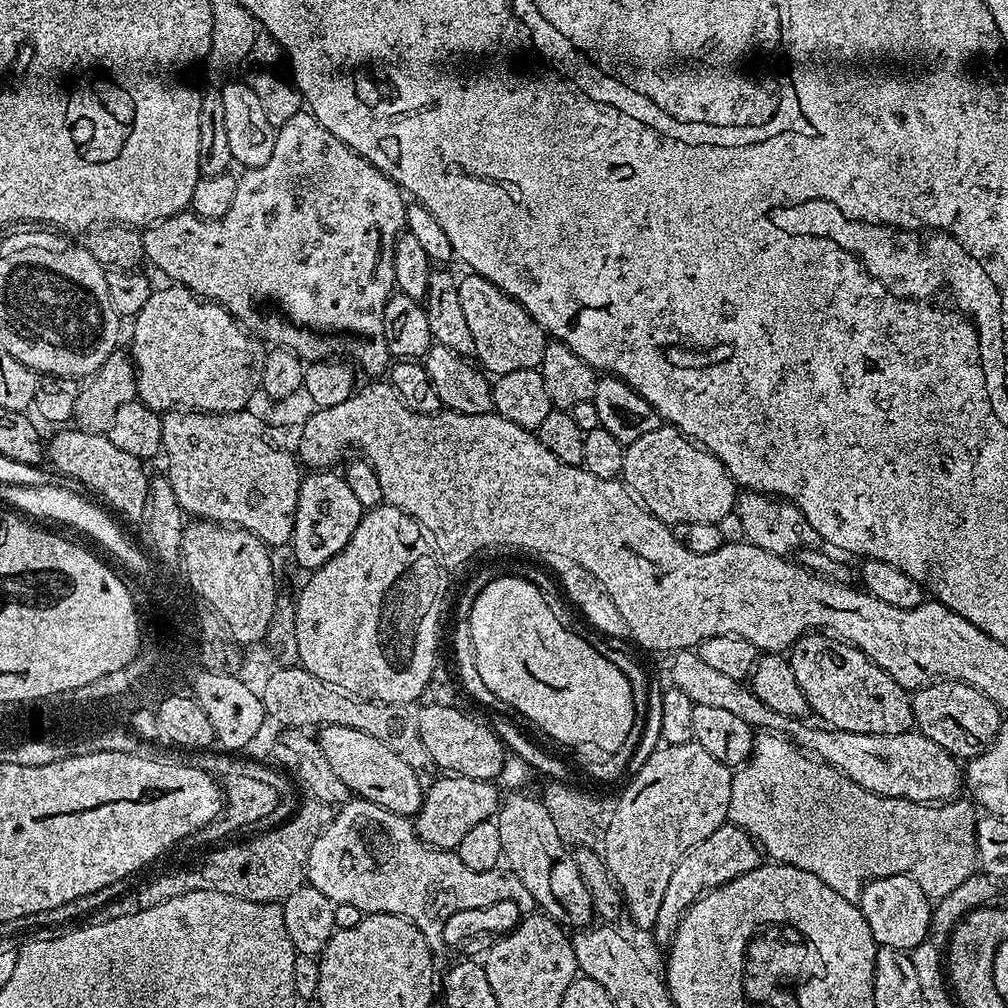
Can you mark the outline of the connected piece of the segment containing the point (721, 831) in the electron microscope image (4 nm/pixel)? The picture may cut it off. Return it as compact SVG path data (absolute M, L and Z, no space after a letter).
M725 822L722 826L718 826L718 830L714 830L714 834L710 834L710 838L702 838L702 842L698 842L698 846L690 849L682 858L682 862L678 862L666 886L666 895L662 897L662 906L658 906L658 918L654 929L657 942L664 944L663 946L671 945L676 927L680 925L686 910L697 898L712 888L717 888L760 867L761 863L762 852L752 839L752 835L734 823Z

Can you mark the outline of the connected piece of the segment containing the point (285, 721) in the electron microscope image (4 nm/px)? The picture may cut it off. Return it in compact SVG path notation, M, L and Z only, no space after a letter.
M298 664L293 665L293 668L273 669L268 675L261 700L264 704L265 713L271 719L273 717L278 723L288 726L287 729L302 730L311 728L310 726L318 728L326 725L336 725L362 730L363 733L370 734L372 738L378 738L384 745L389 746L394 754L398 754L402 758L402 762L406 762L408 766L417 772L422 772L426 766L429 767L430 761L426 754L426 746L423 745L422 738L418 734L415 713L407 705L382 703L376 700L367 700L364 697L353 696L352 693L334 686L333 683L315 677L314 674L310 674L309 671L301 668Z

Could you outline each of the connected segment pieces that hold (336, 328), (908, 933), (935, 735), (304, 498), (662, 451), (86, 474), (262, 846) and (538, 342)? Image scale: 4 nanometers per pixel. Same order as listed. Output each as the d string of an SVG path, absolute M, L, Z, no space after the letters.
M301 110L294 114L286 123L276 129L276 141L274 142L274 154L266 166L250 168L241 175L237 182L237 193L230 202L230 208L221 217L216 219L204 219L196 215L192 210L178 212L165 220L158 220L155 224L149 224L143 229L145 254L147 261L160 272L165 272L169 281L182 284L192 292L212 299L223 305L227 312L236 317L249 333L255 334L261 341L272 346L291 348L300 355L301 360L313 362L327 360L338 353L349 352L366 371L369 377L376 378L389 367L390 353L388 340L384 337L384 311L386 302L392 296L396 285L394 272L394 250L396 240L407 225L407 210L409 205L404 202L405 193L395 184L383 167L372 164L366 157L360 156L342 138L330 134L322 122L307 110Z
M878 876L867 881L860 891L858 907L879 947L911 950L930 934L933 901L909 876Z
M938 680L928 683L911 693L912 719L915 731L922 733L930 742L938 742L942 750L957 758L971 758L991 744L998 734L1002 709L982 690L974 690L961 680Z
M312 470L301 479L296 507L296 522L292 527L290 548L296 551L296 560L307 570L321 568L338 550L350 542L358 522L365 514L362 502L358 502L354 490L336 470Z
M671 426L650 430L625 447L622 480L648 511L669 526L682 522L716 524L723 515L735 511L738 486L721 460Z
M64 426L53 440L46 444L46 452L52 456L52 464L64 476L77 480L89 488L89 493L97 492L99 499L106 502L109 509L121 512L136 520L150 508L150 476L144 473L141 457L118 450L114 442L103 431L85 431L79 426Z
M308 796L304 800L295 807L292 815L276 827L248 840L212 850L190 864L164 872L149 883L140 884L131 892L91 912L89 923L101 925L114 918L130 917L131 914L141 913L150 906L161 905L170 898L193 893L194 890L212 890L259 904L282 902L305 883L310 846L336 813L333 805L323 803L321 799Z
M461 275L458 281L462 309L474 340L474 356L479 367L493 377L510 374L510 370L539 368L542 354L549 342L544 328L515 297L505 293L499 285L487 280L485 276L467 275Z

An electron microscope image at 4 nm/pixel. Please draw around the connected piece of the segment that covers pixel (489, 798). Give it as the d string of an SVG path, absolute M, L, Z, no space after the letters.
M440 774L431 785L427 785L424 801L414 817L416 833L424 844L433 848L455 850L462 842L463 836L470 826L478 826L478 822L495 817L502 799L502 792L490 780L475 780L455 774Z

